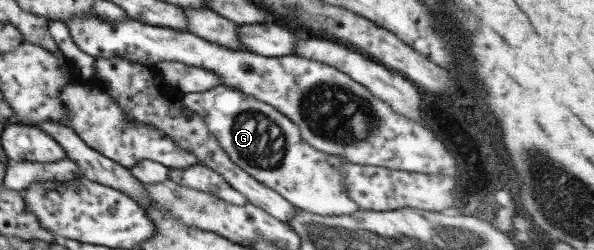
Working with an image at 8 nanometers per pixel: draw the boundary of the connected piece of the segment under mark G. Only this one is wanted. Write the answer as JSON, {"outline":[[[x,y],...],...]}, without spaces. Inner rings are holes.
{"outline":[[[222,84],[210,87],[208,90],[183,93],[181,101],[184,107],[202,118],[208,132],[219,142],[218,146],[238,168],[247,172],[266,188],[277,192],[292,206],[322,216],[349,215],[360,210],[343,188],[339,174],[341,157],[314,150],[300,138],[299,128],[272,106]]]}

